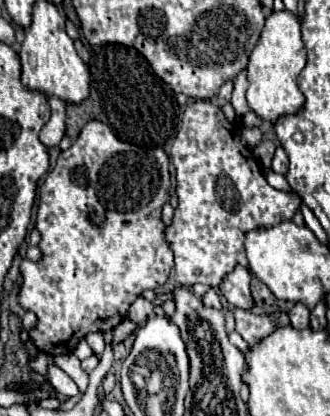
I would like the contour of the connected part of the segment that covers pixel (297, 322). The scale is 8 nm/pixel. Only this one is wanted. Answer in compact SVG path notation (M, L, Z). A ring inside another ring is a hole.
M295 303L293 309L289 311L289 319L295 329L307 329L309 327L309 309L303 303Z

